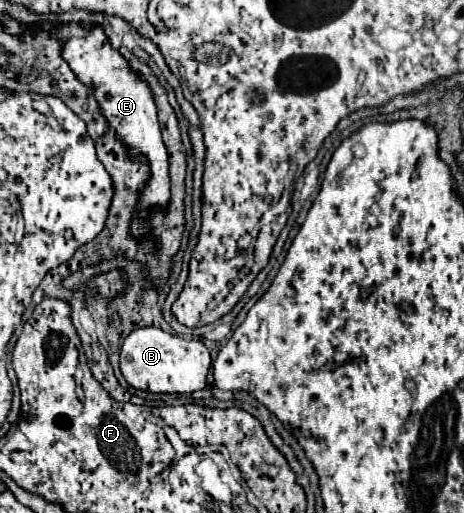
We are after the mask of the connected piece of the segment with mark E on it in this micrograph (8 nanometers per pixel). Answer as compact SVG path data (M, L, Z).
M76 23L70 25L62 25L54 37L64 39L64 51L62 57L68 61L70 69L76 73L76 77L80 81L84 81L86 85L92 85L96 91L96 99L102 107L104 117L108 119L110 127L116 131L116 135L130 147L130 153L142 153L146 155L150 169L152 169L152 177L148 181L148 185L142 189L140 193L140 213L138 217L132 221L132 233L136 237L146 235L148 233L148 225L144 223L148 209L152 205L160 205L166 207L168 199L170 199L170 177L168 177L168 153L166 147L162 143L162 135L160 135L160 125L158 125L158 117L156 117L156 105L152 99L152 91L148 87L146 81L142 81L126 63L126 59L114 51L110 47L110 43L106 41L106 35L100 27L94 27L90 31L82 29Z

